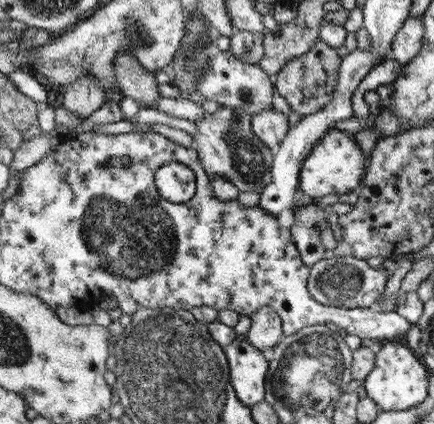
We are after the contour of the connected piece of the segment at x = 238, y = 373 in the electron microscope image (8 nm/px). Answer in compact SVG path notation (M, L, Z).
M239 340L231 342L226 353L238 398L249 407L257 405L265 398L265 376L269 368L267 360L254 344Z

